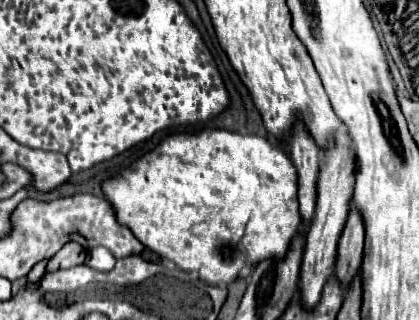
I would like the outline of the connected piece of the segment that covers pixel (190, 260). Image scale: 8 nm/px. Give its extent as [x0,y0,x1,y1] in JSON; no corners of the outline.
[102,128,302,284]

